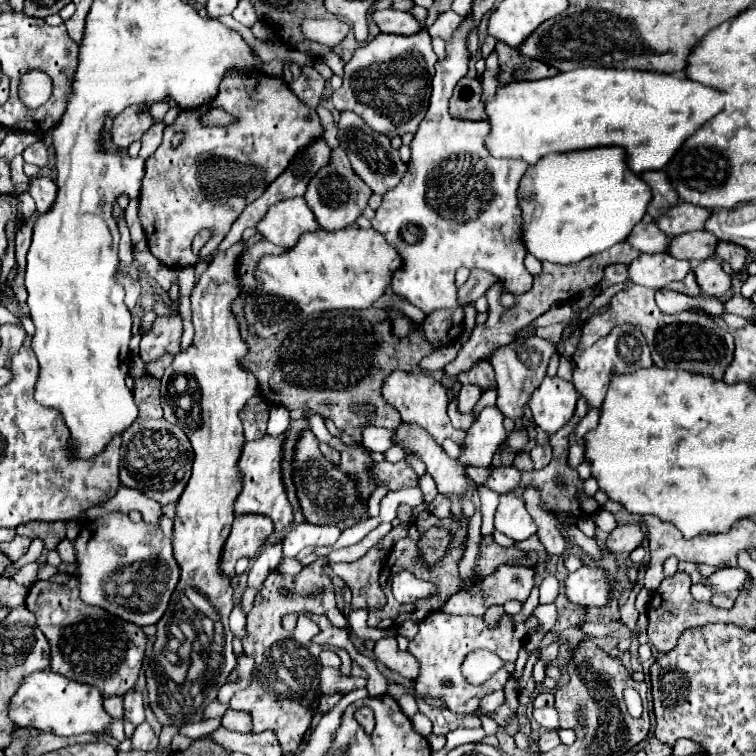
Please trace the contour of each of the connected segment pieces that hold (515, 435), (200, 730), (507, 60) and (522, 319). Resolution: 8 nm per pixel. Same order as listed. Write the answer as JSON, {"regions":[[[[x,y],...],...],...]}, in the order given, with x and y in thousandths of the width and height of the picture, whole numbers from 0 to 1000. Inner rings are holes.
{"regions":[[[[680,569],[675,577],[672,577],[672,585],[677,598],[688,598],[696,587],[698,587],[698,571],[696,569]]],[[[288,950],[286,952],[270,952],[270,955],[249,955],[249,958],[241,958],[238,971],[251,974],[251,976],[265,976],[265,974],[278,971],[288,960],[291,960],[291,952]]],[[[667,56],[656,58],[656,71],[661,77],[661,108],[664,111],[683,108],[683,106],[717,106],[717,103],[728,103],[738,98],[730,87],[720,82],[693,79],[693,74],[683,69],[683,63]]],[[[820,320],[810,328],[804,328],[804,333],[794,333],[794,339],[778,339],[778,344],[767,344],[757,352],[738,352],[738,349],[720,349],[720,357],[714,365],[706,365],[706,378],[704,384],[698,384],[698,389],[693,392],[683,392],[685,402],[677,410],[667,410],[661,407],[661,378],[664,373],[656,373],[651,381],[646,381],[643,394],[648,402],[646,410],[646,423],[640,429],[632,429],[622,444],[622,450],[616,450],[606,466],[606,471],[587,484],[587,495],[593,500],[603,500],[608,492],[622,489],[630,479],[635,476],[648,476],[648,471],[653,468],[656,460],[669,458],[677,452],[677,444],[683,439],[688,439],[688,434],[698,431],[701,426],[709,423],[709,418],[720,415],[730,402],[735,399],[749,399],[754,394],[762,394],[765,389],[770,389],[775,381],[788,378],[796,370],[796,357],[804,349],[833,349],[841,339],[847,339],[847,333],[836,331],[831,320]]]]}

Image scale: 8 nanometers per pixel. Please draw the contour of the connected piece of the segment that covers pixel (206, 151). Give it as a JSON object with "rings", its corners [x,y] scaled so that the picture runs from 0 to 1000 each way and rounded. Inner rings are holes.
{"rings":[[[341,98],[328,101],[328,106],[317,106],[317,101],[302,101],[302,106],[296,106],[296,111],[291,114],[291,127],[286,127],[286,132],[275,138],[275,143],[294,143],[310,156],[315,156],[315,161],[304,167],[270,167],[267,143],[241,148],[235,159],[217,172],[214,190],[193,212],[193,233],[188,238],[185,254],[185,291],[196,315],[198,333],[222,354],[257,352],[262,341],[280,339],[296,312],[304,307],[304,299],[317,286],[317,280],[331,267],[336,267],[357,246],[357,241],[362,241],[384,220],[394,201],[418,188],[429,175],[418,146],[402,140],[402,135],[389,127],[389,122],[376,106],[357,103],[352,98],[344,98],[344,103]],[[233,175],[241,175],[243,183],[241,190],[230,198],[225,188]],[[270,302],[280,302],[283,312],[259,339],[254,333],[254,315]]]}

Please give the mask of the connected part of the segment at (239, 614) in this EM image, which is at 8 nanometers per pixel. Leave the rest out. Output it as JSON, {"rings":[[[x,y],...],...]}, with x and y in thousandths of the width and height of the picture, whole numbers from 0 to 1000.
{"rings":[[[315,794],[307,804],[304,812],[304,833],[312,844],[323,844],[325,841],[325,812],[320,807],[320,794]]]}

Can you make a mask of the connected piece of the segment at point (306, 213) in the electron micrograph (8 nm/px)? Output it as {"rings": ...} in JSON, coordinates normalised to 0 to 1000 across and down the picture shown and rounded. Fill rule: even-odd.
{"rings":[[[381,262],[362,270],[339,296],[339,304],[365,325],[386,328],[402,307],[415,307],[423,299],[413,286],[402,262]]]}

